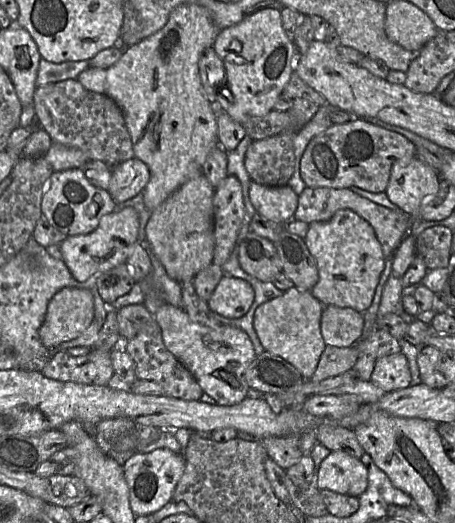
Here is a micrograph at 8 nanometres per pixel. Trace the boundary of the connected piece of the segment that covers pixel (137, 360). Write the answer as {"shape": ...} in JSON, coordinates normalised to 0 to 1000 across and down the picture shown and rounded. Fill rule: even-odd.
{"shape":[[[336,600],[332,614],[316,627],[312,627],[292,646],[284,650],[270,650],[268,656],[270,665],[295,690],[297,715],[301,725],[332,727],[349,732],[358,742],[358,753],[365,757],[413,767],[442,767],[442,757],[448,751],[446,744],[437,738],[435,730],[420,715],[420,711],[404,698],[400,698],[387,686],[387,683],[365,665],[358,654],[354,627],[338,612]]]}

